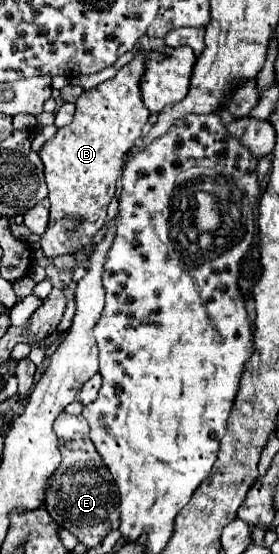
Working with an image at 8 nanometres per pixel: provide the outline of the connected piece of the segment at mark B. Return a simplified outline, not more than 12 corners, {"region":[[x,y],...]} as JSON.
{"region":[[143,54],[77,98],[41,160],[45,256],[103,228],[149,118]]}

